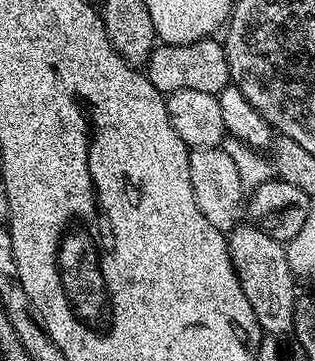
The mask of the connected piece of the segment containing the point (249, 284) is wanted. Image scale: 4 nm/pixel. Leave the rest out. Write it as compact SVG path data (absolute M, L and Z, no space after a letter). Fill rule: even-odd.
M243 224L230 231L227 250L245 297L253 308L253 316L257 316L260 331L267 336L290 335L295 329L297 279L289 268L286 245L254 224Z

